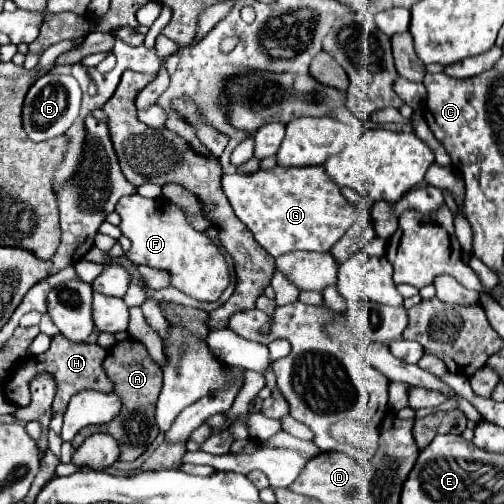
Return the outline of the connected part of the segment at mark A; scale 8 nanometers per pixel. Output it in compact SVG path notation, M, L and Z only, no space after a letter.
M122 341L114 349L108 351L108 355L104 359L104 369L106 369L108 377L114 381L114 393L122 399L122 411L106 425L94 425L94 427L82 429L74 437L72 445L80 447L94 433L108 433L120 445L120 461L134 461L148 449L148 445L158 435L158 429L154 423L154 413L156 413L156 399L158 399L158 393L162 387L162 371L158 371L154 359L150 359L148 351L142 345L130 345L130 341Z

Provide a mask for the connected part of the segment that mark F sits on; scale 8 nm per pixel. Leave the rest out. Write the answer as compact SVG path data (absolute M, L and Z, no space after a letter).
M134 193L118 201L116 213L122 219L122 235L132 241L132 249L126 253L126 257L136 265L150 265L170 271L172 285L200 301L216 301L230 285L228 263L220 247L210 239L206 231L196 231L188 215L174 207L174 203L168 199L146 199Z

